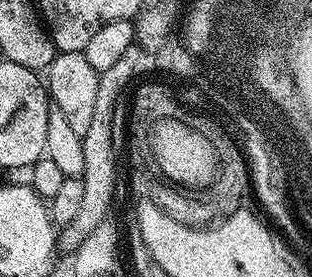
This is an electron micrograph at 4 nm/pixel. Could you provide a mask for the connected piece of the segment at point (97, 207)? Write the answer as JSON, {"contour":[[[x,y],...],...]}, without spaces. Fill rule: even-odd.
{"contour":[[[138,43],[133,44],[122,59],[99,75],[100,83],[95,97],[94,117],[88,126],[87,133],[81,135],[85,158],[80,176],[83,183],[83,204],[79,207],[79,215],[69,225],[64,226],[59,233],[60,248],[65,248],[69,255],[76,254],[83,239],[87,239],[87,235],[91,235],[110,216],[109,208],[113,205],[113,192],[117,189],[117,164],[119,164],[119,157],[114,155],[110,148],[110,118],[119,112],[118,108],[122,106],[120,103],[124,93],[134,93],[137,89],[137,80],[143,68],[145,56],[147,56],[146,48]]]}

